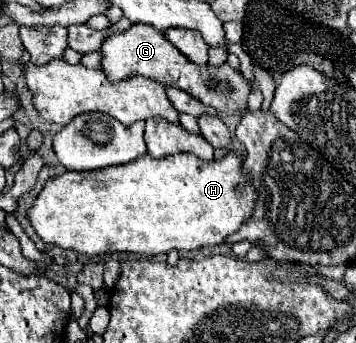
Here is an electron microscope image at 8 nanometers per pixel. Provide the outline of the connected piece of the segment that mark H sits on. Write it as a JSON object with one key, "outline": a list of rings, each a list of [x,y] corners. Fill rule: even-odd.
{"outline":[[[228,151],[222,159],[212,161],[202,161],[192,153],[176,153],[164,159],[142,155],[126,165],[112,165],[106,169],[80,173],[68,171],[44,185],[36,203],[28,211],[28,217],[42,241],[62,249],[76,249],[84,255],[104,255],[114,251],[160,255],[172,249],[192,251],[222,245],[242,223],[252,219],[256,207],[256,189],[242,163],[244,157],[236,151]]]}

